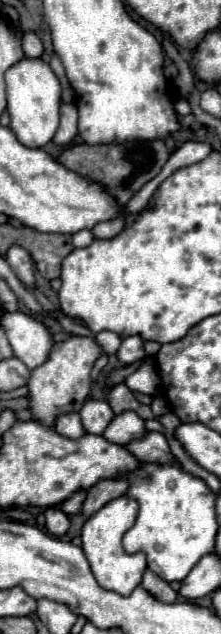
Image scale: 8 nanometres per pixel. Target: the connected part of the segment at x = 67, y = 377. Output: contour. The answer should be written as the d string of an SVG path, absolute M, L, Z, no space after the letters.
M68 336L50 350L50 358L30 374L30 410L38 422L54 426L56 416L78 412L90 392L90 370L100 358L102 348L90 336Z

